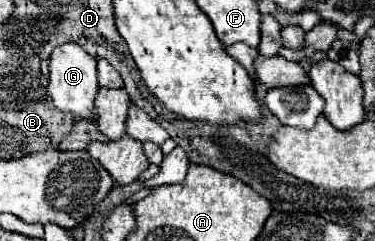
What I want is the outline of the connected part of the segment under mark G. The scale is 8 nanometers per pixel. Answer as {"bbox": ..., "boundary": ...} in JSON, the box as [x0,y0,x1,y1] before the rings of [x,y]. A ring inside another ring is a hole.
{"bbox":[48,43,100,119],"boundary":[[[64,43],[56,47],[50,55],[50,83],[48,93],[54,101],[54,107],[62,113],[70,113],[74,117],[84,119],[96,119],[96,93],[100,85],[96,81],[96,59],[88,55],[80,45],[76,43]]]}

